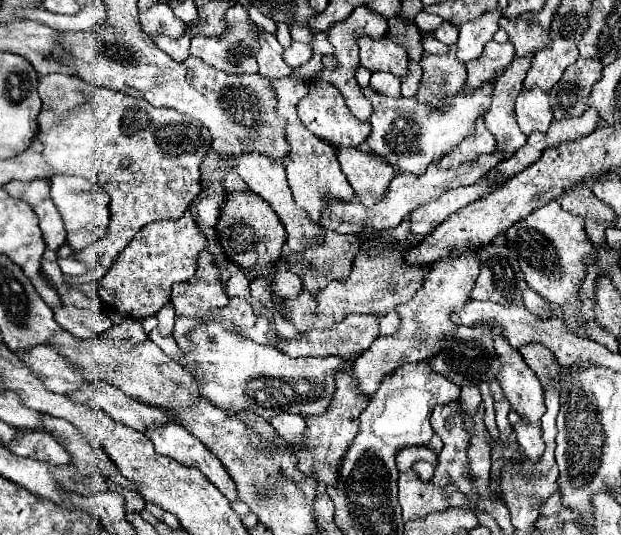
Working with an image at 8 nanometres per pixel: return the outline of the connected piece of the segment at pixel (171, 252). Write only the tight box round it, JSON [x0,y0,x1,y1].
[77,211,207,319]

